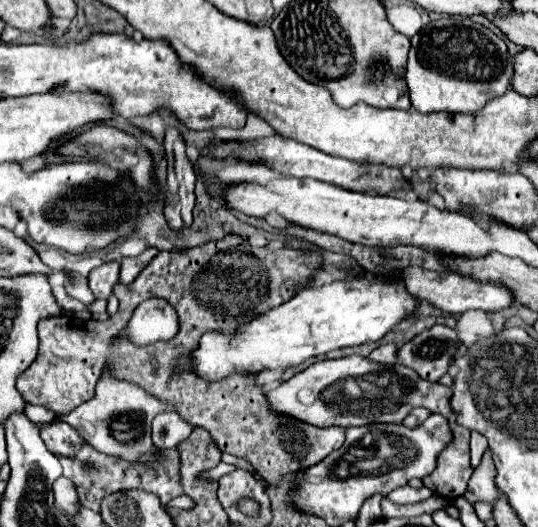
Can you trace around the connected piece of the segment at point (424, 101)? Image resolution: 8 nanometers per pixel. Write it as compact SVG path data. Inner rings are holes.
M443 16L435 22L425 24L413 38L407 62L407 88L413 98L413 108L421 114L431 112L475 112L485 106L485 102L503 96L511 88L513 62L507 54L507 44L501 36L487 28L485 22L473 16Z

